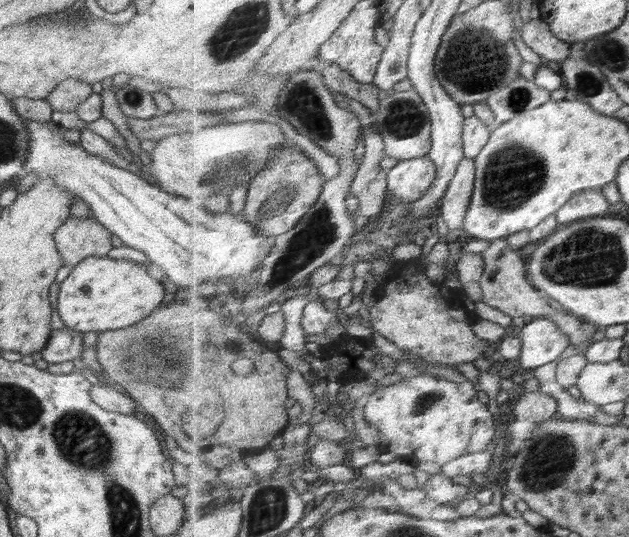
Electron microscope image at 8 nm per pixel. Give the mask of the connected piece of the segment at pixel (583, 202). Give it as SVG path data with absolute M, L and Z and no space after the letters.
M581 191L557 214L561 227L591 216L605 216L611 208L611 202L603 192Z

